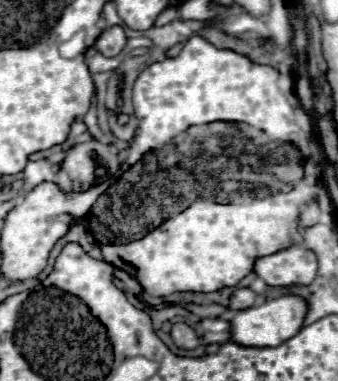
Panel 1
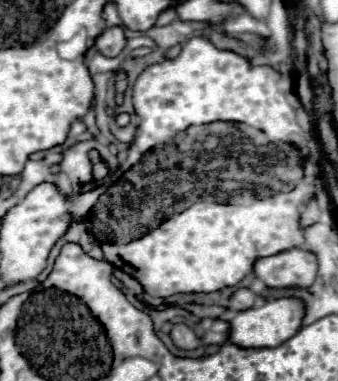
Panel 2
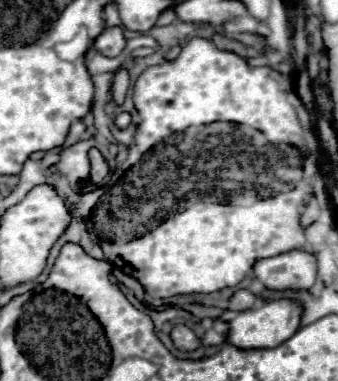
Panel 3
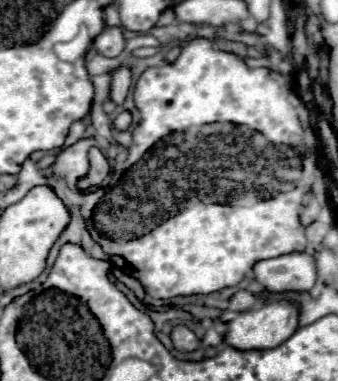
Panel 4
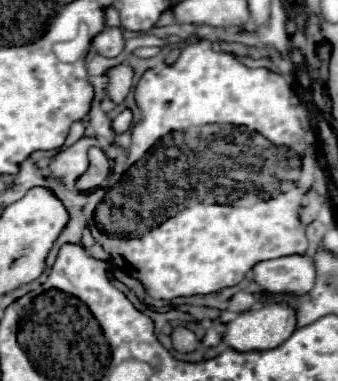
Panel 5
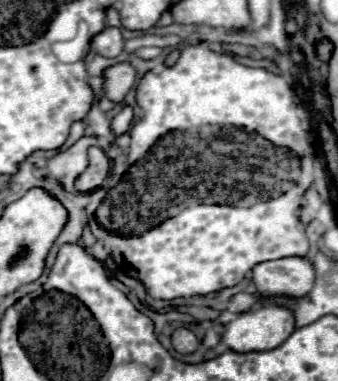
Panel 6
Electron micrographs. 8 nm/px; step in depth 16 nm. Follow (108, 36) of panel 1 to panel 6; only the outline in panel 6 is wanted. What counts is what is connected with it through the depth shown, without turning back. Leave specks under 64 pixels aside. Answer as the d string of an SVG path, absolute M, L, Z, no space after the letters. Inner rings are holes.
M104 28L100 34L92 38L92 48L106 58L114 58L124 48L124 38L120 34L120 28Z

